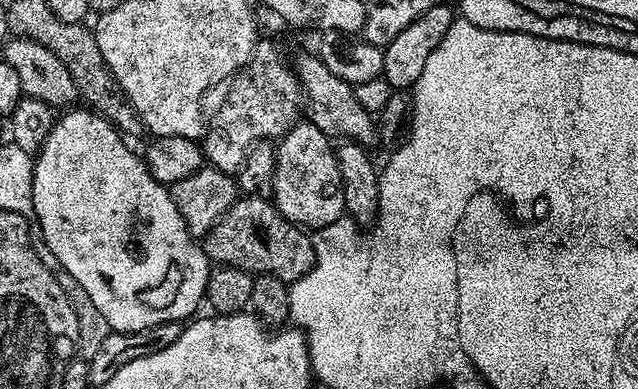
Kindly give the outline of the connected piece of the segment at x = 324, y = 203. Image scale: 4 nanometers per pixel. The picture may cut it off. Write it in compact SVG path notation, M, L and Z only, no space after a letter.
M297 122L275 145L276 182L274 203L290 222L305 230L330 226L345 215L342 178L333 141L311 122Z

